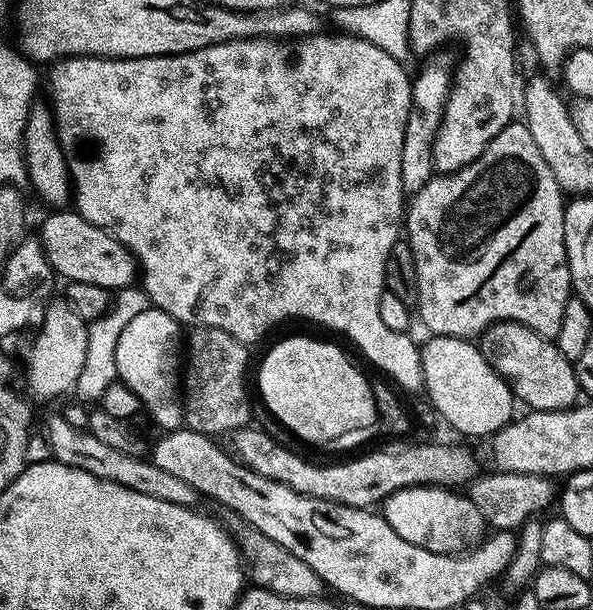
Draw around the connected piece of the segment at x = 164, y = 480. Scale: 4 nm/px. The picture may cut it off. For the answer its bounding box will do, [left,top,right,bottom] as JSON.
[46,413,200,507]

